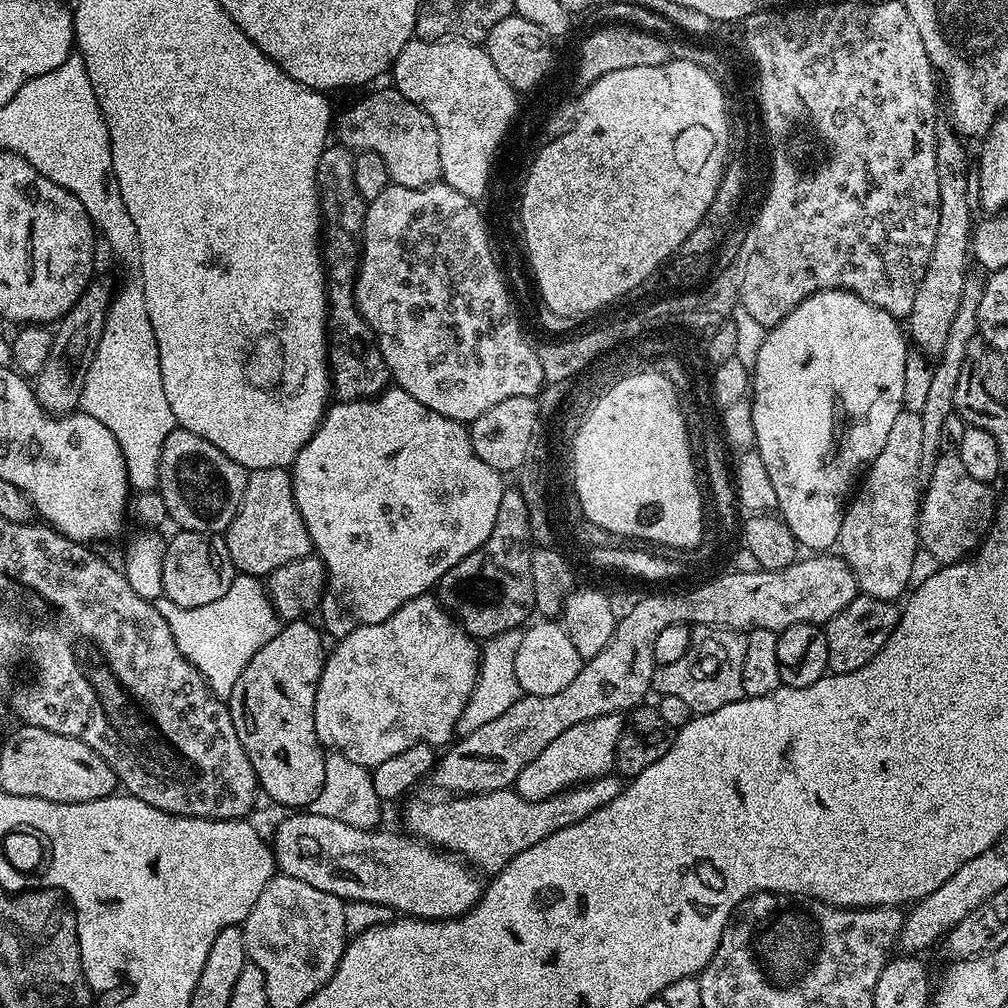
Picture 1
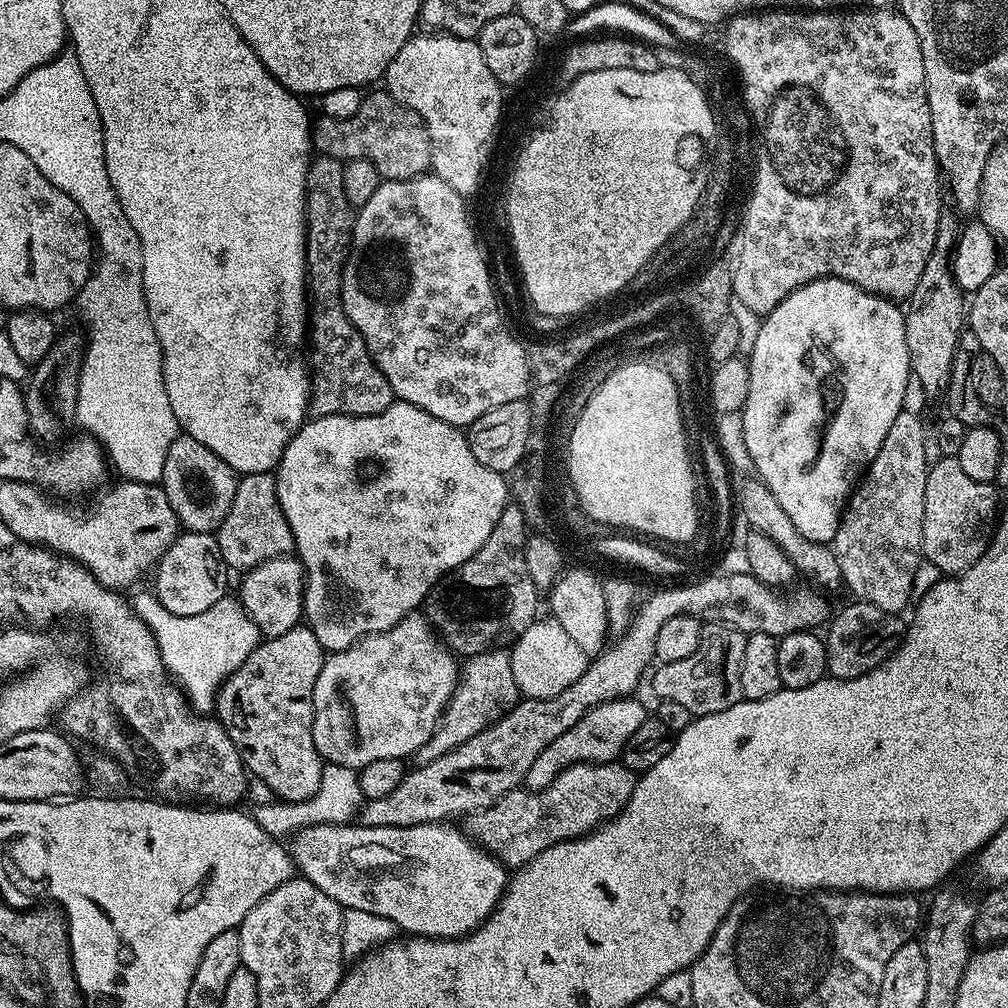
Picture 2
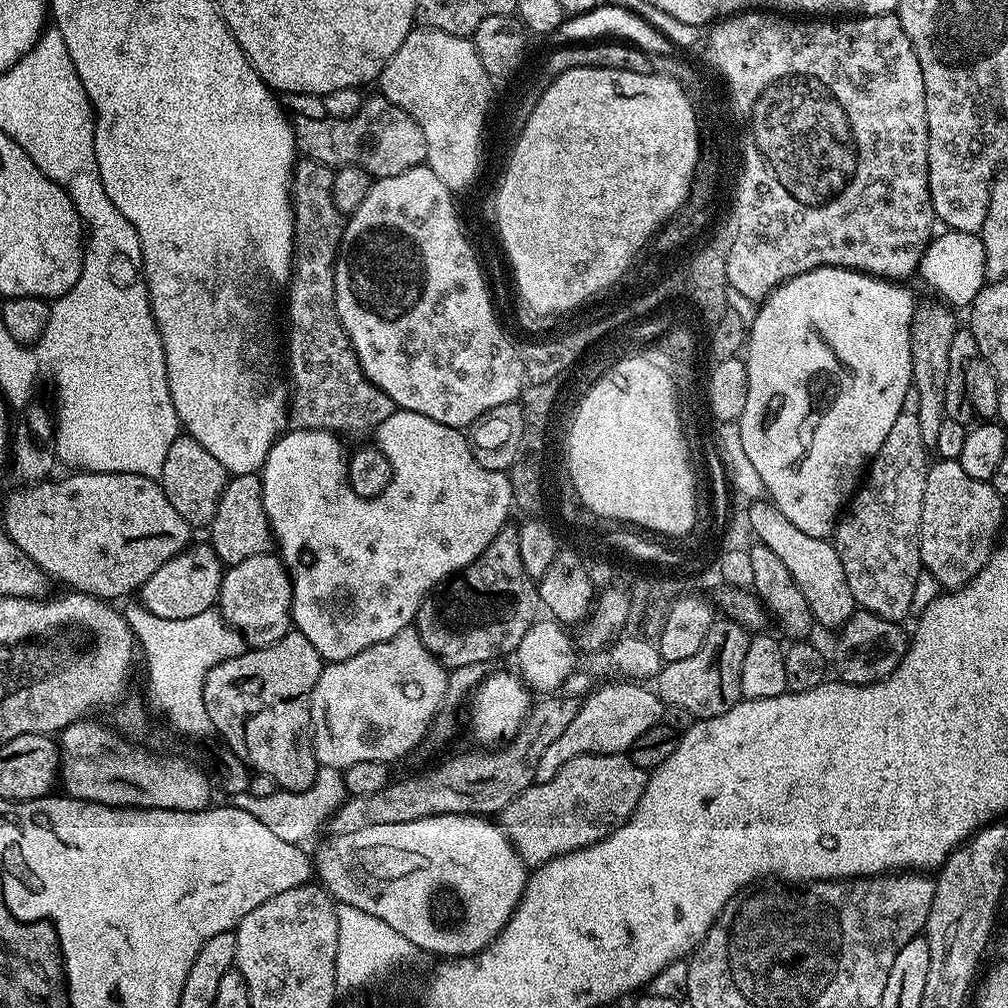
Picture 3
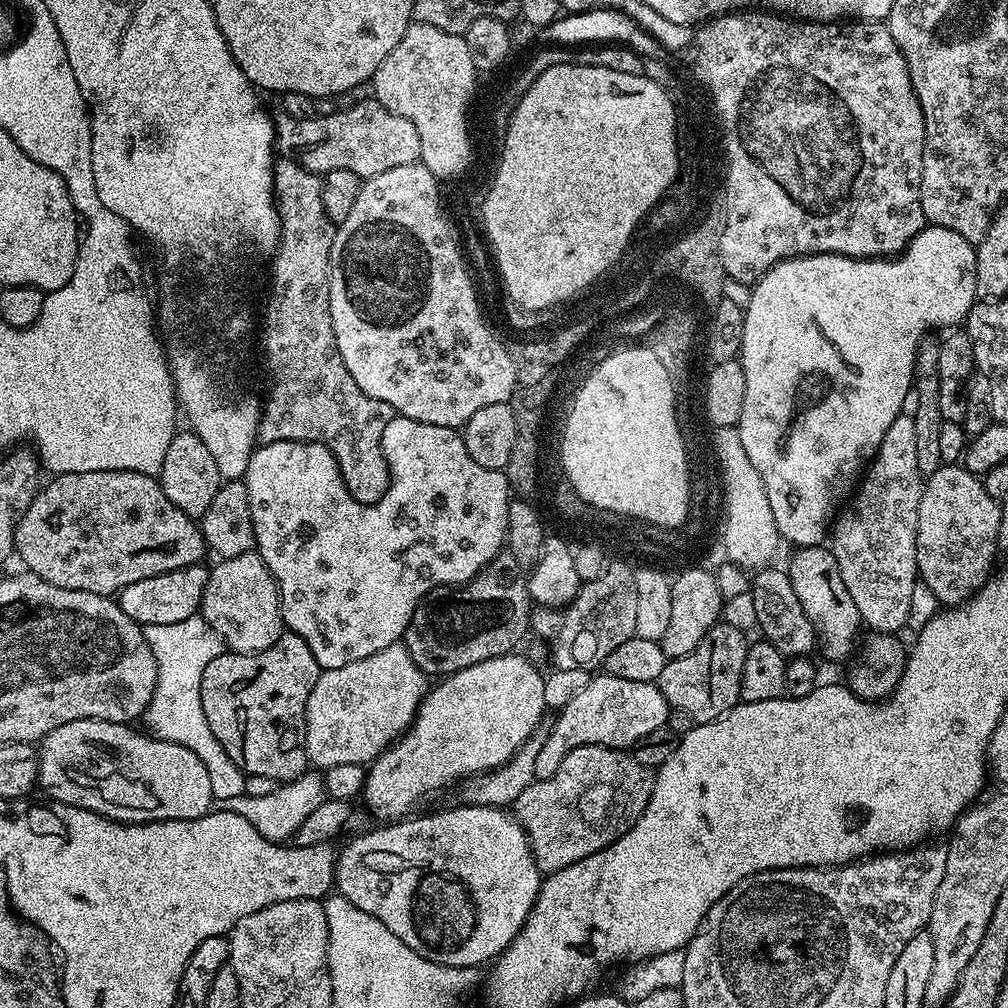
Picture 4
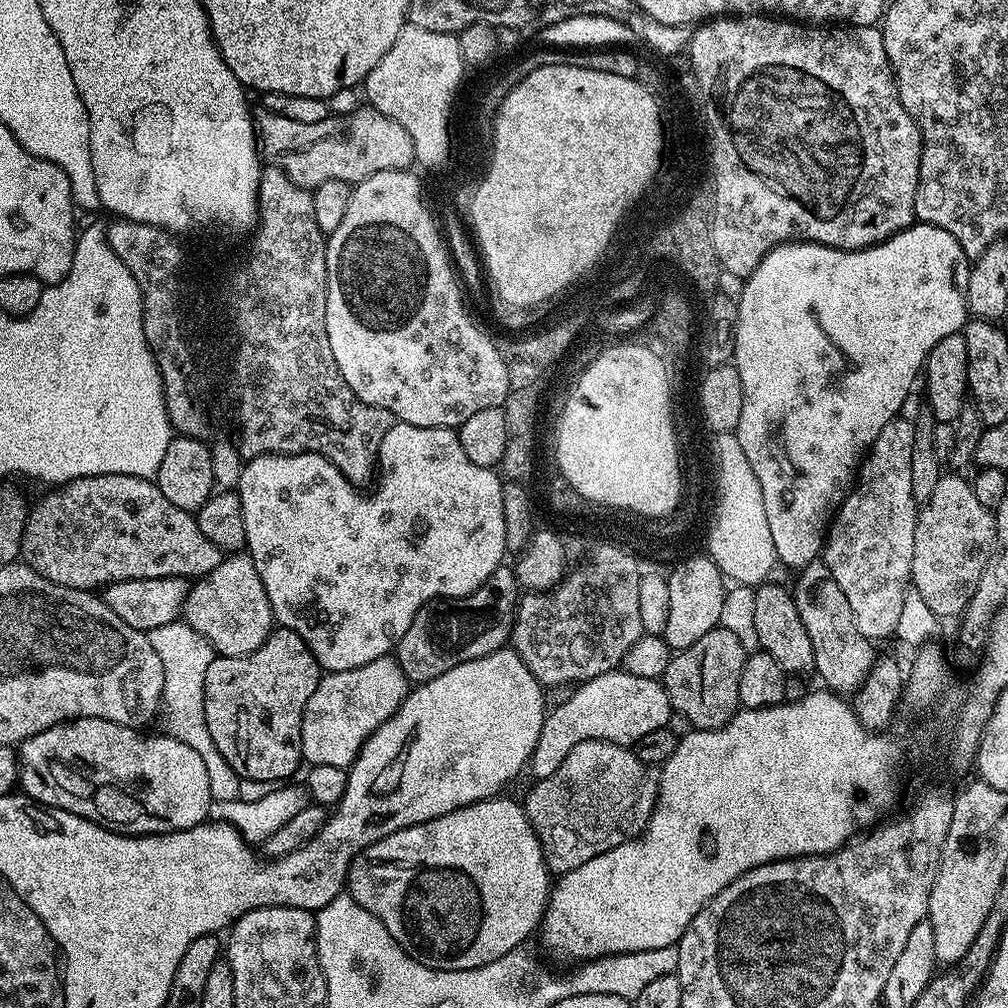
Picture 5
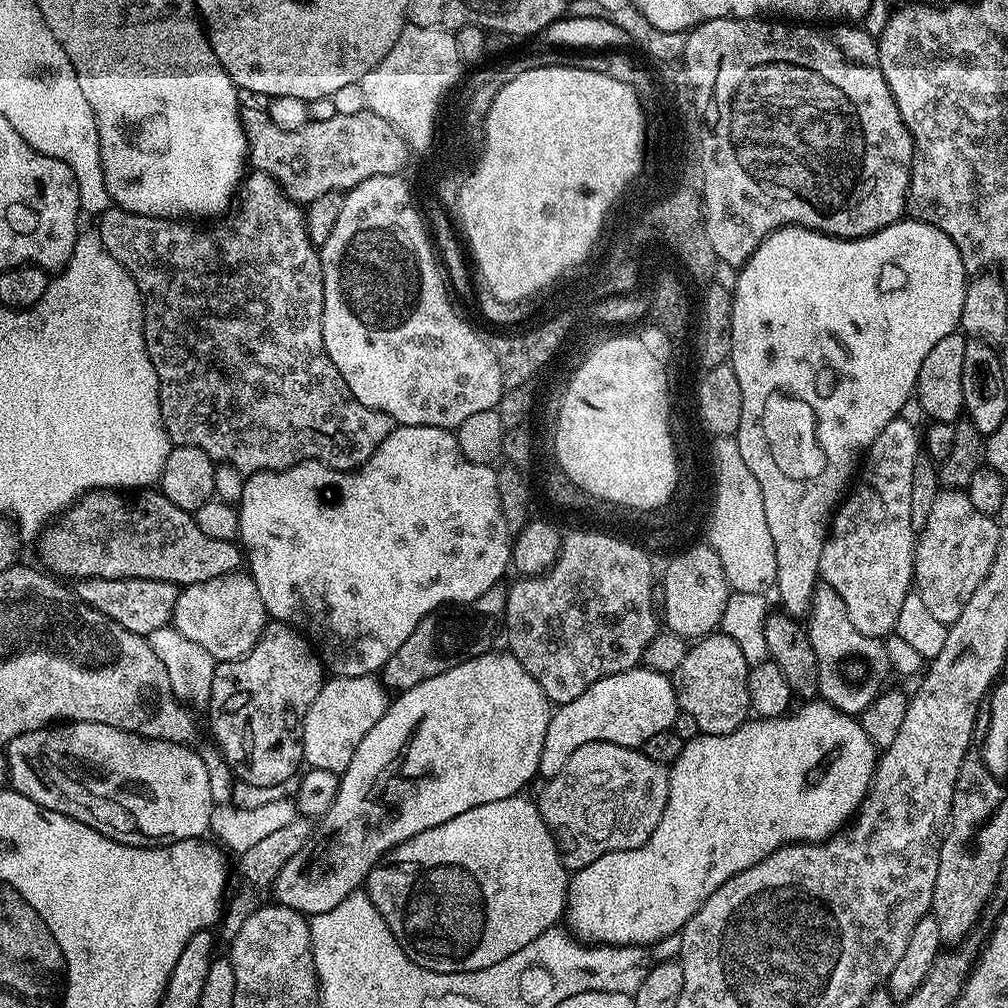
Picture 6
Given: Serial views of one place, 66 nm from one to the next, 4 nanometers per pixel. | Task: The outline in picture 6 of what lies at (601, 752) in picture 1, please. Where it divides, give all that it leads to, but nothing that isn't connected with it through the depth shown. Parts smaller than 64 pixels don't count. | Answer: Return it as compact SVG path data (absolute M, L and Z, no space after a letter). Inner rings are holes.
M637 666L610 674L591 684L586 691L570 702L559 705L546 726L546 742L542 742L539 775L547 778L558 774L570 754L586 742L610 742L627 748L643 749L646 738L669 731L676 721L678 705L676 691L665 673L647 666Z

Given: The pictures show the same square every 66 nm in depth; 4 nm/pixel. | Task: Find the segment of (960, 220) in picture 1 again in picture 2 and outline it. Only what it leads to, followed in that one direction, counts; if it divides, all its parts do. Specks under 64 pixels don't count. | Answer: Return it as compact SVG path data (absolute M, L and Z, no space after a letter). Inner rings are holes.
M941 215L936 249L930 254L926 270L922 270L922 278L918 278L918 286L914 286L912 295L908 297L903 309L911 375L922 384L922 390L932 402L939 396L941 399L947 391L952 363L958 358L956 343L960 340L960 331L965 331L966 328L966 296L957 284L956 277L952 275L950 263L956 242L960 239L962 224L961 221L955 220L955 215L952 216Z

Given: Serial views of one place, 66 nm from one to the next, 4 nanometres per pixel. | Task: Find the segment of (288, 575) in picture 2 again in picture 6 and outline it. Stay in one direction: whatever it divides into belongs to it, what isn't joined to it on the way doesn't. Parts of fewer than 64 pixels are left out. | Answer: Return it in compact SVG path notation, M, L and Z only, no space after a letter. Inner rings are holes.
M237 570L226 576L210 578L206 582L183 585L177 591L170 624L178 634L182 634L190 642L198 642L202 650L206 650L217 662L226 660L240 660L256 645L266 623L264 603L258 594L258 586L253 582L251 575Z

